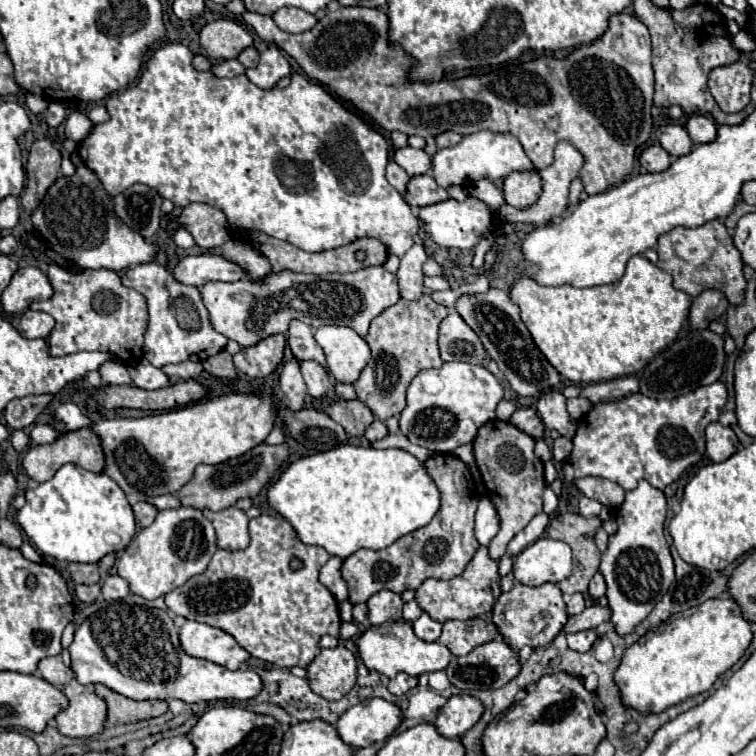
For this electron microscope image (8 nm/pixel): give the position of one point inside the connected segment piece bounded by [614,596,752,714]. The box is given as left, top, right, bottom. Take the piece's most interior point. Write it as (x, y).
(698, 645)

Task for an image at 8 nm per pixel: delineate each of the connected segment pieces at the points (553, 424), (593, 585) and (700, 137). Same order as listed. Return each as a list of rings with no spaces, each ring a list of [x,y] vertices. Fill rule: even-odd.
[[[560,390],[542,394],[536,410],[546,428],[550,428],[550,430],[556,428],[566,438],[572,438],[572,432],[576,432],[576,422],[572,422],[570,414],[566,412],[566,398]],[[572,424],[574,424],[574,430],[572,430]]]
[[[598,572],[592,580],[590,580],[590,588],[588,588],[588,594],[592,596],[592,598],[602,598],[604,596],[604,592],[606,592],[606,582],[604,582],[604,576]]]
[[[692,114],[686,122],[686,130],[694,144],[708,144],[716,140],[716,122],[708,114]]]

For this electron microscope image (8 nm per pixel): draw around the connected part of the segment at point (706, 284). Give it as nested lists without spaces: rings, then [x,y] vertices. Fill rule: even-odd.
[[[712,220],[696,228],[674,228],[672,232],[658,238],[656,252],[658,252],[656,266],[672,274],[674,288],[686,292],[688,296],[694,298],[706,288],[716,288],[726,294],[732,306],[744,302],[746,280],[742,272],[742,258],[722,222]]]

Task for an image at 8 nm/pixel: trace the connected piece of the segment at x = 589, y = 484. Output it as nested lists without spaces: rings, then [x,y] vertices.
[[[594,476],[576,480],[576,488],[584,496],[598,500],[600,504],[604,504],[608,508],[618,508],[624,502],[624,494],[626,494],[624,488],[620,488],[618,484],[614,484],[606,478],[594,478]]]

